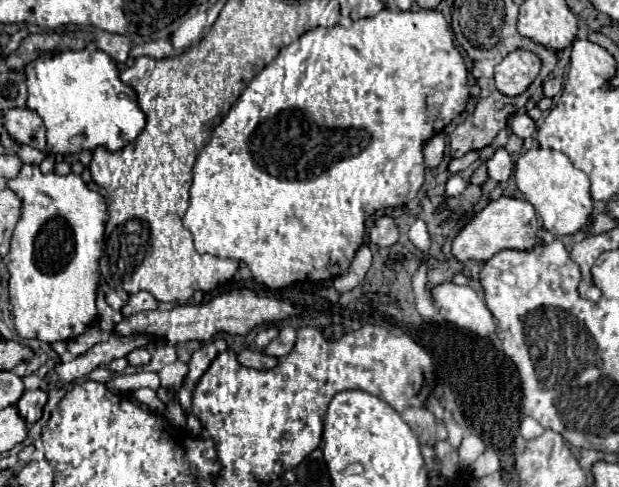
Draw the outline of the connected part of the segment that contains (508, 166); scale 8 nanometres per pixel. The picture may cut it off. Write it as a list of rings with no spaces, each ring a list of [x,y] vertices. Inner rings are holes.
[[[498,149],[486,161],[486,167],[488,167],[488,177],[494,179],[496,183],[502,183],[512,175],[512,157],[510,157],[510,153],[506,149]]]

